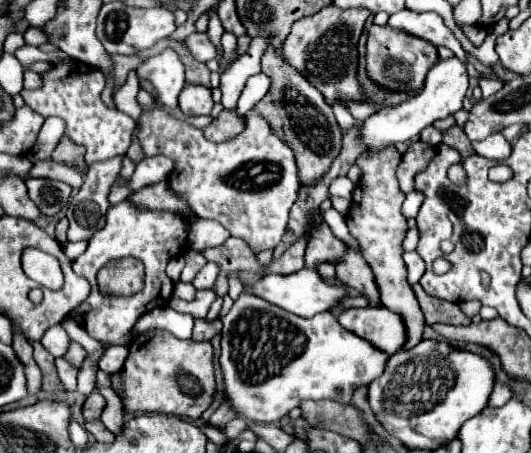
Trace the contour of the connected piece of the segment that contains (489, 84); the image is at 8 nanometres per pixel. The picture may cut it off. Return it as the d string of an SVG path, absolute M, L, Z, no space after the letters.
M482 79L478 85L481 88L483 98L488 98L503 87L503 83L495 79Z

